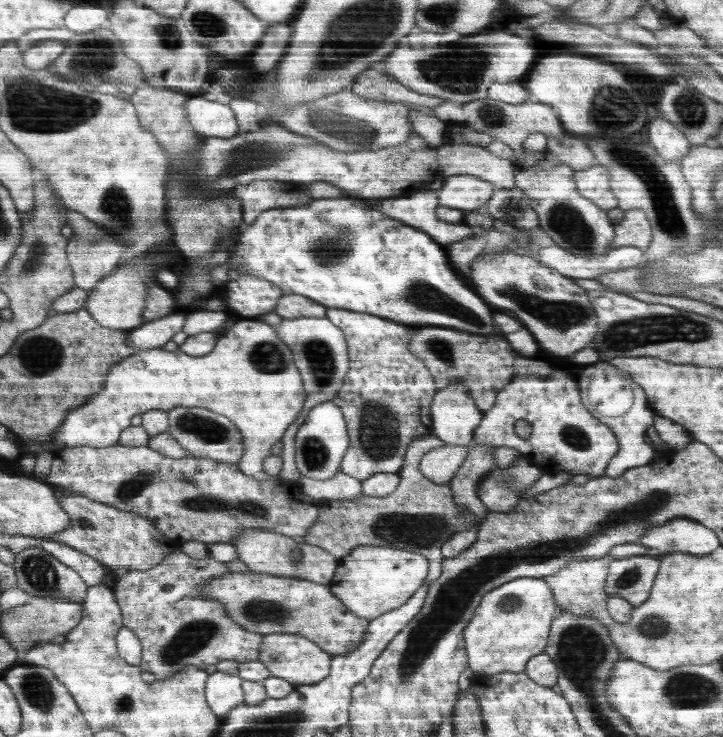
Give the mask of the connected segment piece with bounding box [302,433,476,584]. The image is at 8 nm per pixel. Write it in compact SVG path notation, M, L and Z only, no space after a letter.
M435 434L422 435L412 439L411 446L408 446L407 460L401 471L397 473L399 485L393 493L386 496L373 497L362 493L358 499L333 500L328 505L320 508L319 518L315 520L311 528L308 528L308 534L302 536L302 540L308 544L318 545L318 547L327 549L332 556L342 559L350 554L352 549L357 546L377 546L392 547L406 550L410 553L424 555L428 558L429 570L423 584L432 584L442 572L443 556L441 554L441 544L448 541L456 531L462 531L472 527L476 523L476 514L464 512L462 508L456 506L454 494L450 490L450 484L436 484L430 479L426 479L419 470L419 462L426 454L434 448L444 446L444 440L438 438Z

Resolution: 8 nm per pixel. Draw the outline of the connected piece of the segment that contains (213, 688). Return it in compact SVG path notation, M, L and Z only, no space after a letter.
M214 672L207 683L207 702L216 716L230 714L239 707L242 702L242 690L240 677L224 672Z

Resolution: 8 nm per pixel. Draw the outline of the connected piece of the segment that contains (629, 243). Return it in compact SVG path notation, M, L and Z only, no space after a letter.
M639 209L625 211L624 220L614 224L617 236L612 242L612 249L618 247L638 247L644 252L651 246L651 224L646 213Z

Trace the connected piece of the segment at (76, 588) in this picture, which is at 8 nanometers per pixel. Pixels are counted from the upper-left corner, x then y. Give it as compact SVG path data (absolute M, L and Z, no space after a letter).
M33 543L28 544L28 550L17 554L14 567L18 574L19 587L29 592L33 597L66 598L70 602L80 602L84 605L87 602L88 592L92 586L87 583L87 580L76 568L60 562L56 556L46 552L42 544L40 546Z

